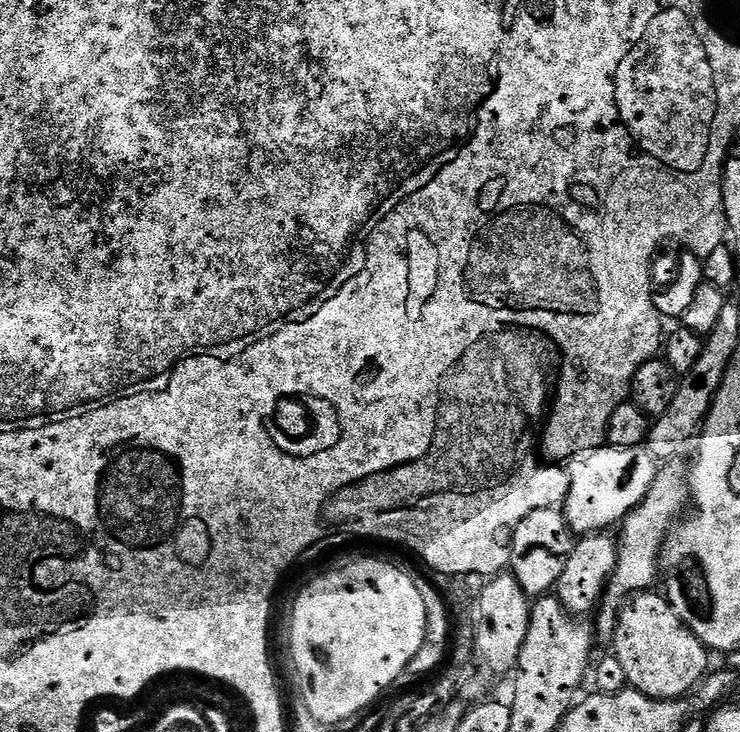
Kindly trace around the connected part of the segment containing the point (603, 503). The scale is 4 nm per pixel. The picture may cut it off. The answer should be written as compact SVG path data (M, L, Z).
M601 446L587 453L576 466L576 473L570 476L570 490L564 499L562 511L573 533L580 538L607 533L612 527L615 529L630 515L633 508L637 508L648 497L658 471L654 454L644 446Z

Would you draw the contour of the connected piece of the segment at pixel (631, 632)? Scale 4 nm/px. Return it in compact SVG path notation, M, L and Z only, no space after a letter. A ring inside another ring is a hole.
M645 590L635 593L631 599L624 609L622 607L619 609L614 633L616 639L614 654L618 662L622 662L622 670L626 670L629 685L652 700L679 700L687 697L710 671L709 649L705 648L704 643L681 622L667 595L660 593L659 596L656 590Z

